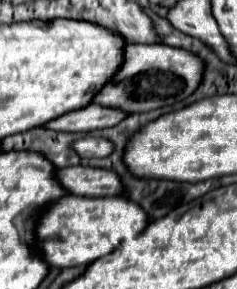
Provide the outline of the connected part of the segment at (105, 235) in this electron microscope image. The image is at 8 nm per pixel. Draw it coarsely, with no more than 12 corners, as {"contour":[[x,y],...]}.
{"contour":[[70,194],[38,220],[56,268],[88,266],[136,238],[146,212],[124,196]]}

